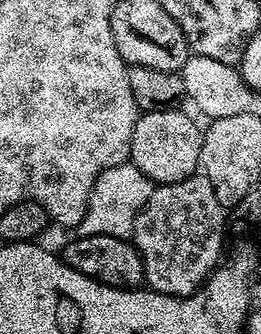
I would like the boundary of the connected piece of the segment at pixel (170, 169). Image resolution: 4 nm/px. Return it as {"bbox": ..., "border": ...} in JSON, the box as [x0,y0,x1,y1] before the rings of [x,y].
{"bbox":[131,108,203,185],"border":[[[177,108],[163,109],[161,112],[148,112],[141,114],[131,133],[131,164],[136,165],[140,171],[156,185],[166,185],[188,178],[197,172],[201,155],[201,139],[203,137],[200,127],[195,121]]]}

